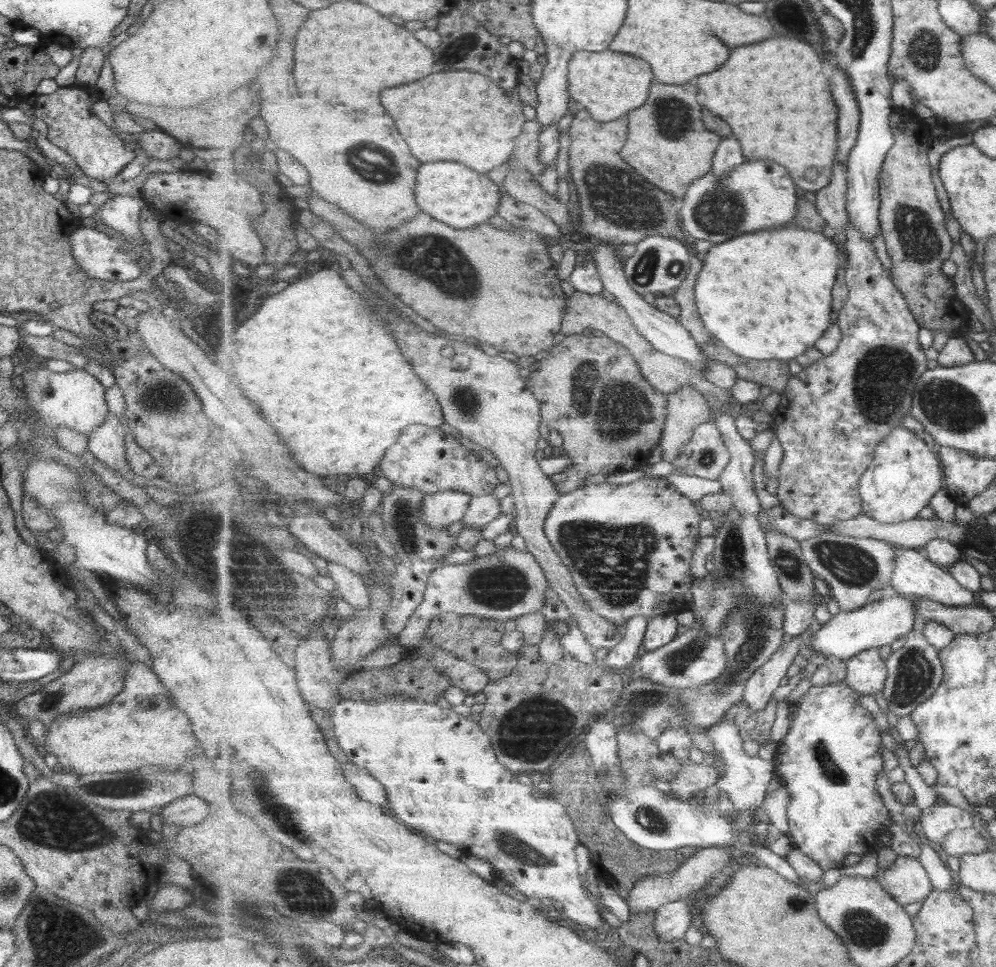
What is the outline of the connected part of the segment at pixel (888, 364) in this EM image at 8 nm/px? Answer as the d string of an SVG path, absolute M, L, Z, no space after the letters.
M849 221L844 247L848 254L844 279L850 293L836 320L842 328L842 343L833 354L791 376L788 386L781 393L781 402L773 414L772 424L784 451L779 474L781 484L775 496L781 501L781 506L795 516L825 525L862 514L860 480L874 463L879 444L891 435L895 427L902 426L903 418L911 413L918 380L927 370L927 356L919 340L922 326L890 272L883 266L874 243Z

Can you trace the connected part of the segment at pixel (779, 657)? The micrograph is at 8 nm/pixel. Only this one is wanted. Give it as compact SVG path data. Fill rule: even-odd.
M811 630L802 635L794 636L791 642L785 643L755 674L747 681L745 702L751 705L751 709L760 711L767 708L771 702L773 692L782 684L787 676L787 670L795 662L795 656L801 648L801 644L810 643Z

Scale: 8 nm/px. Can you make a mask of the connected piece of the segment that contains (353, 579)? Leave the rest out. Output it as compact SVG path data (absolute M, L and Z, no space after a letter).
M327 562L325 574L332 578L341 596L354 608L370 608L367 580L346 566Z

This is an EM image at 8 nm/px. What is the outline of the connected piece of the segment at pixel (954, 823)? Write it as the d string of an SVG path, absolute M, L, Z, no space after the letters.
M937 802L931 808L921 812L920 828L931 844L939 850L951 831L968 829L971 826L973 826L971 814L959 807L947 808L945 803Z

